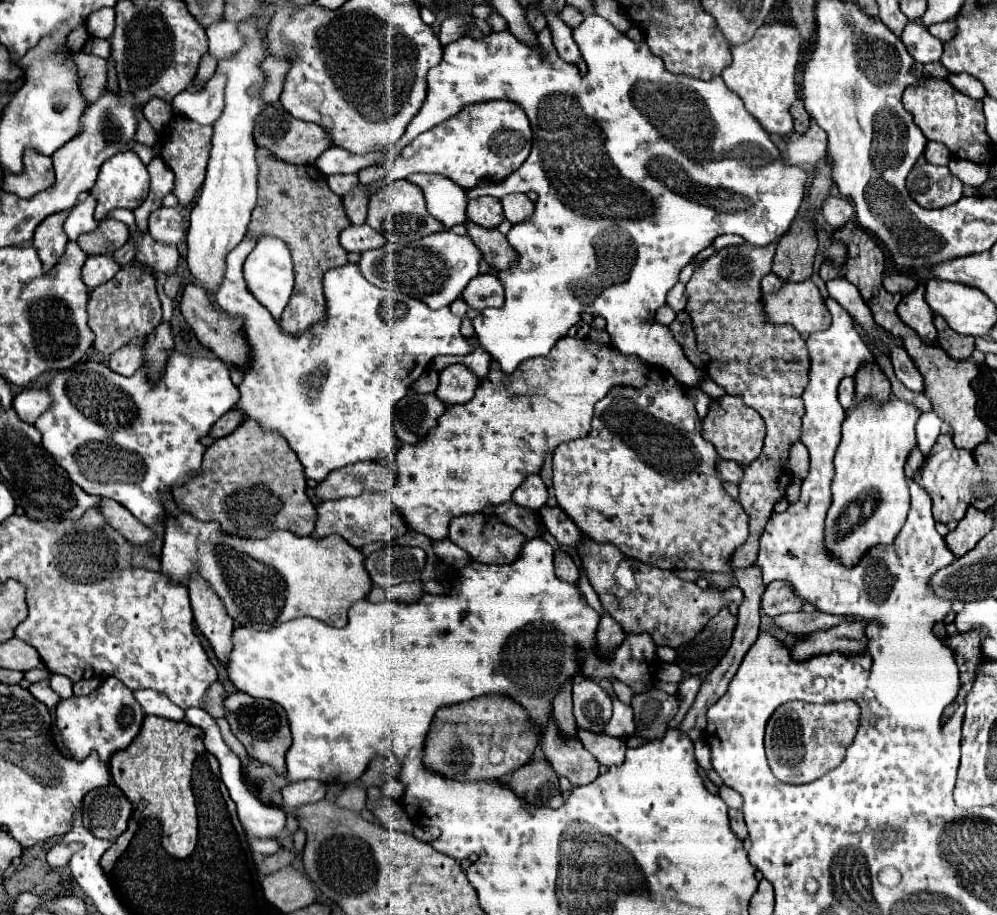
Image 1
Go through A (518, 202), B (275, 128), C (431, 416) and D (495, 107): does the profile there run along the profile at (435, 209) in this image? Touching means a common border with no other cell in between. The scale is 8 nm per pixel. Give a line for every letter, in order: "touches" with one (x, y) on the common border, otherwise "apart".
A: apart
B: apart
C: apart
D: touches (438, 174)

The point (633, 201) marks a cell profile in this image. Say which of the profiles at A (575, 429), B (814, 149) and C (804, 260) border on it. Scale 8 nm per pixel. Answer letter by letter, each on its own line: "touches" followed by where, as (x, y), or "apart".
A: touches (527, 358)
B: touches (788, 163)
C: touches (788, 227)

